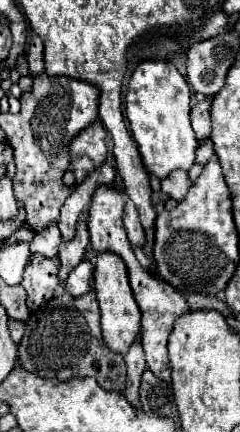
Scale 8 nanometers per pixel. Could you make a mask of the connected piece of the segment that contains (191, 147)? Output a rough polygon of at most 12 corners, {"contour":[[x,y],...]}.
{"contour":[[141,61],[125,109],[151,175],[189,171],[191,87]]}

